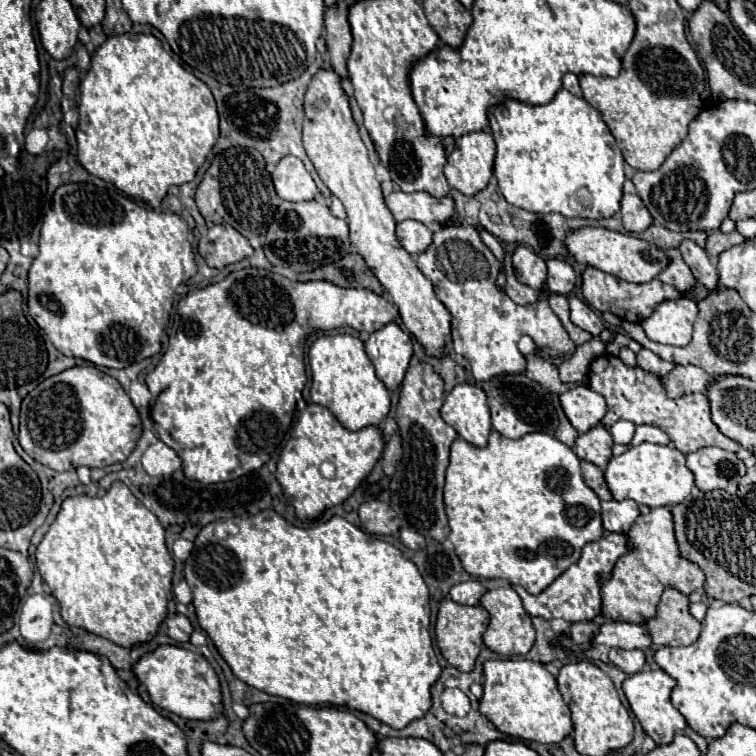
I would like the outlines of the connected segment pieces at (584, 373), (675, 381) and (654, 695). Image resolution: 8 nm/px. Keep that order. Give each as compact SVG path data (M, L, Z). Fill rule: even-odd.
M604 329L598 336L593 336L588 343L580 345L576 353L560 365L560 381L562 383L584 383L588 377L588 369L592 359L600 357L606 351L606 343L614 337L614 331Z
M676 365L672 373L662 377L662 385L670 399L682 397L686 393L704 393L710 381L712 377L696 365Z
M646 669L646 671L640 671L636 675L630 675L622 683L622 689L626 693L626 699L630 703L632 713L640 721L642 729L646 731L646 735L650 735L658 745L672 743L674 733L686 727L684 715L670 703L670 693L672 693L674 687L676 687L676 681L672 677L668 677L668 673L664 673L662 669Z

